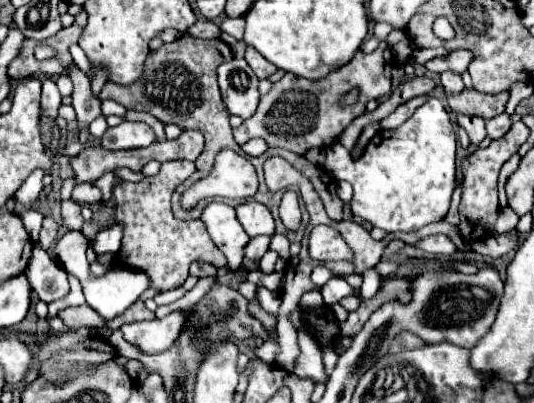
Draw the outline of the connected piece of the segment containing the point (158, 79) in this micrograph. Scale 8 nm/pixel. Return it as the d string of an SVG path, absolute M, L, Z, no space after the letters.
M181 35L173 43L167 43L161 49L151 51L151 55L147 59L145 77L139 83L133 83L127 87L121 87L117 83L105 83L105 89L101 93L101 99L113 99L113 101L125 105L127 109L147 111L147 113L155 115L157 119L161 119L163 123L175 123L181 129L197 129L203 133L205 146L195 161L196 171L185 183L181 183L172 195L173 214L177 219L189 221L197 219L201 215L201 209L209 199L199 201L193 209L183 209L181 193L187 187L191 187L195 181L199 181L211 173L215 155L227 147L233 151L241 151L241 147L233 139L231 125L229 125L231 115L221 99L219 85L217 85L217 65L229 61L231 57L233 57L233 51L221 39L197 39L193 35Z

